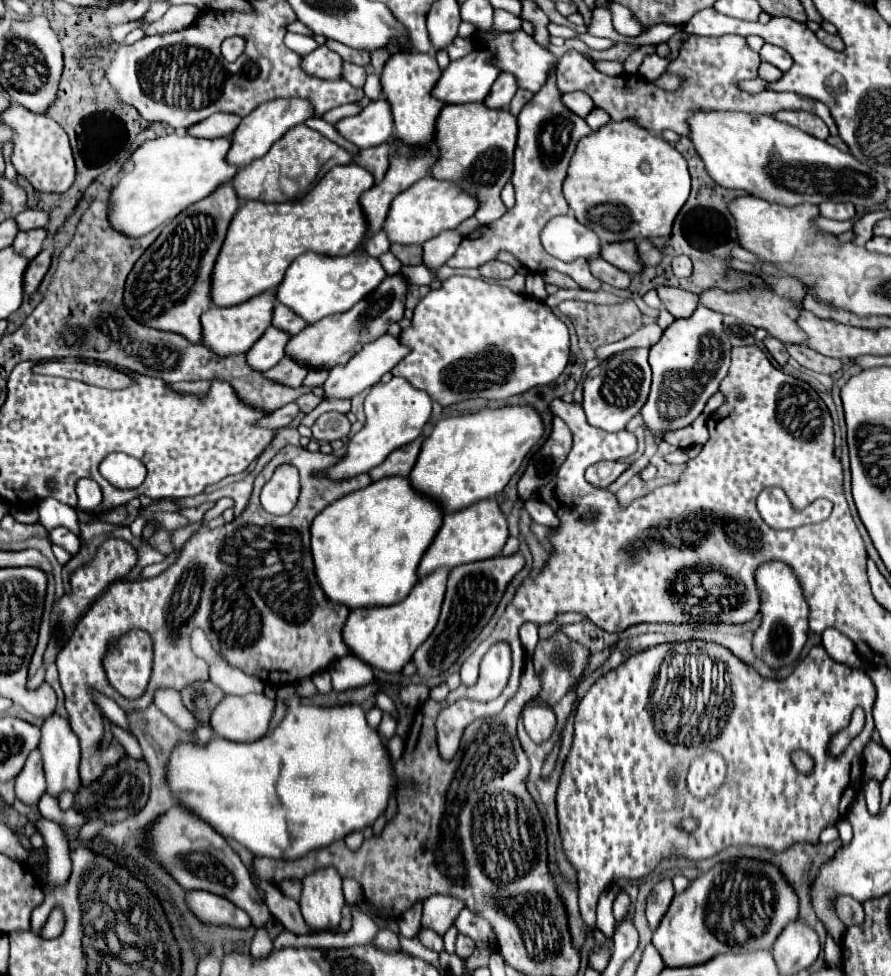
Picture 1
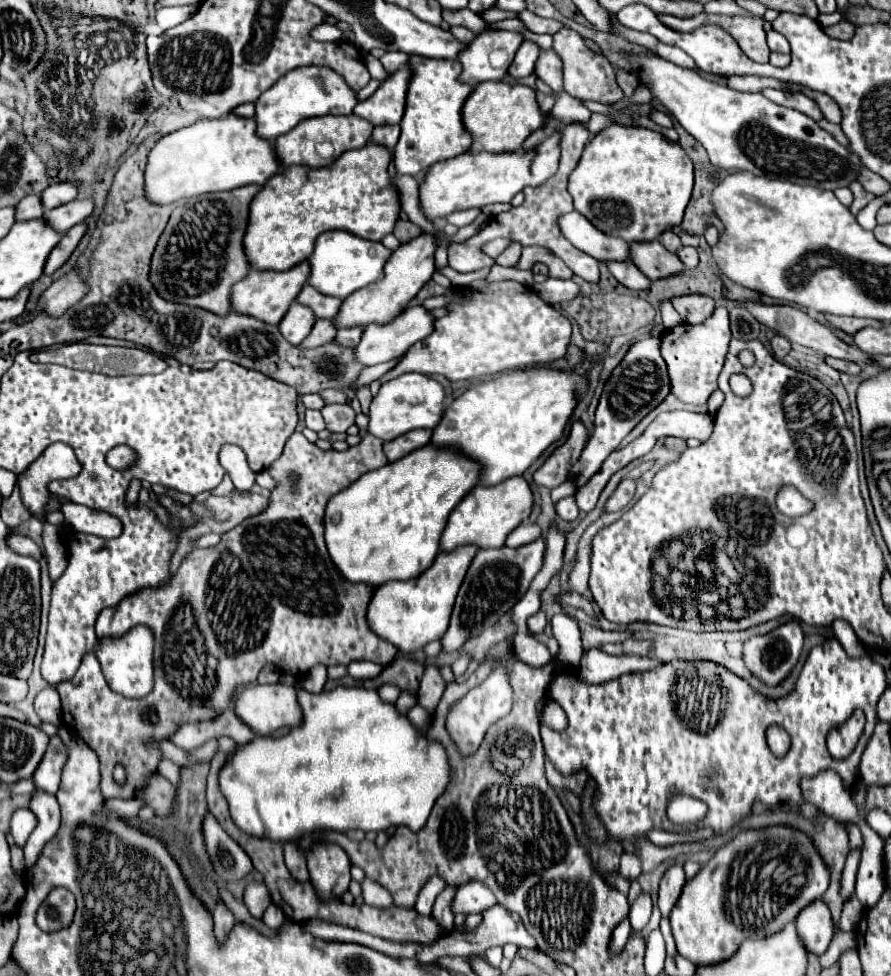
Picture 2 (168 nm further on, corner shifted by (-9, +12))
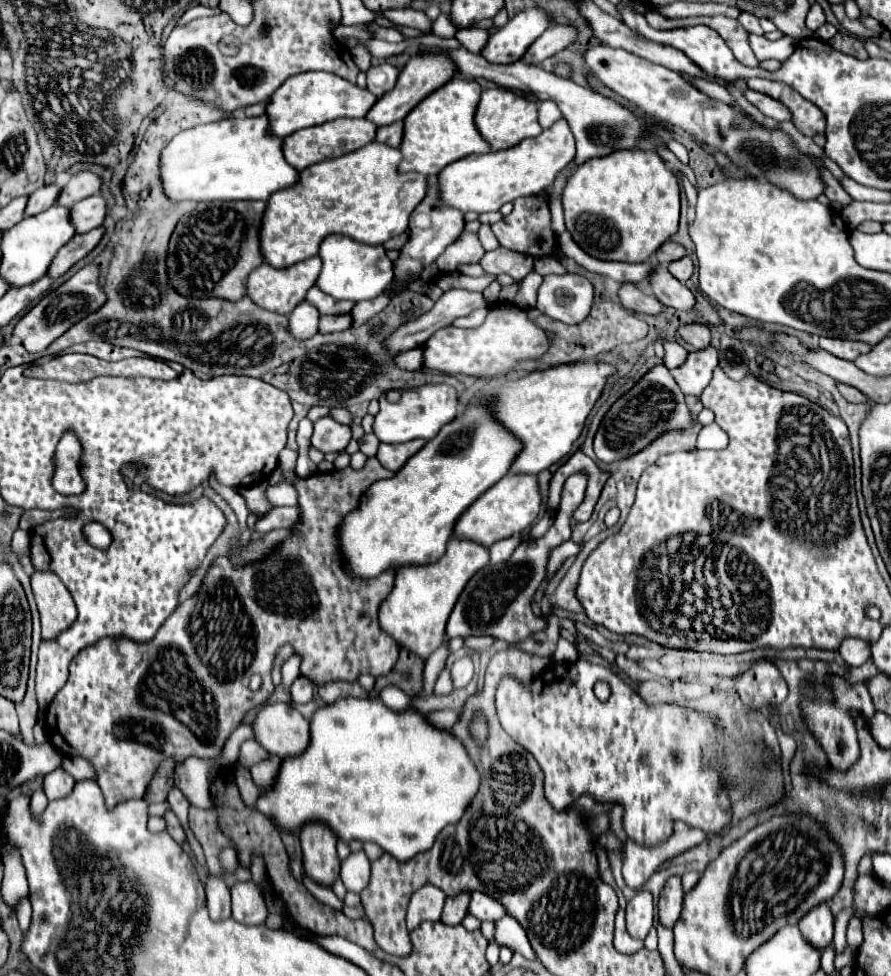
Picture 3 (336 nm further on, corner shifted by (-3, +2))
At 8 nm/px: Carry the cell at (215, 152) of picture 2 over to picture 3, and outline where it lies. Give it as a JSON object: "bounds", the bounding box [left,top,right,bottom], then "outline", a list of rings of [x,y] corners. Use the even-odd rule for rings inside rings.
{"bounds":[160,115,298,201],"outline":[[[264,115],[254,119],[226,117],[214,123],[206,123],[194,129],[178,133],[160,153],[160,179],[164,195],[170,201],[240,201],[240,199],[262,199],[266,201],[274,191],[296,183],[298,171],[284,161],[282,139],[266,133],[268,119]]]}

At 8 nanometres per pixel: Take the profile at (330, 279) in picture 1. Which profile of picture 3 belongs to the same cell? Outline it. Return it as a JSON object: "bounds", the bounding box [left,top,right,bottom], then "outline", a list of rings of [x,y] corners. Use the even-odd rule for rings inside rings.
{"bounds":[316,235,392,303],"outline":[[[330,235],[320,243],[318,255],[322,259],[322,271],[316,279],[316,287],[338,301],[360,303],[364,299],[376,299],[392,281],[392,261],[386,257],[382,245],[374,247],[344,235]]]}

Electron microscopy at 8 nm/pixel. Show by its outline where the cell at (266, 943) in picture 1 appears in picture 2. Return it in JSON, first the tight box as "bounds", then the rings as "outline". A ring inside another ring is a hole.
{"bounds":[262,905,286,929],"outline":[[[270,905],[270,907],[266,909],[264,917],[262,917],[262,921],[264,921],[268,927],[272,927],[272,929],[280,927],[280,923],[284,923],[284,919],[286,919],[286,915],[284,915],[282,909],[278,909],[276,905]]]}

